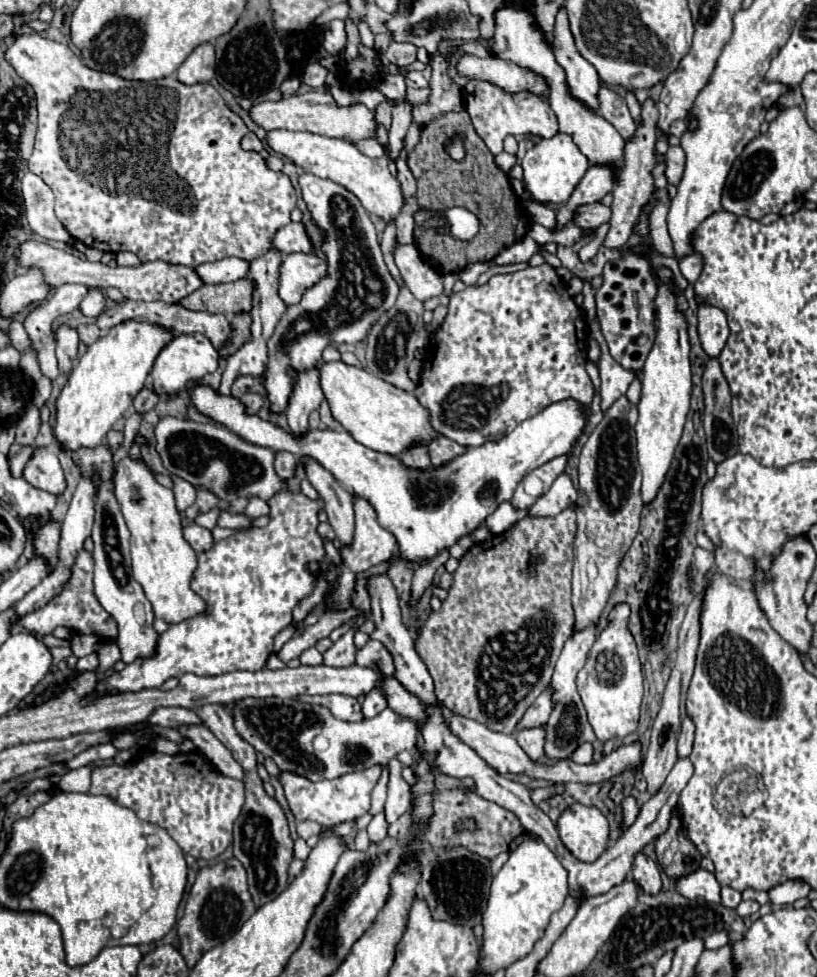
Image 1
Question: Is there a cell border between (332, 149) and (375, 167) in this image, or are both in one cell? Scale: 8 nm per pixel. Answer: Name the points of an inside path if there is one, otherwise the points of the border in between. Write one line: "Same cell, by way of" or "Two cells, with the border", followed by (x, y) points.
Same cell, by way of (353, 162)

